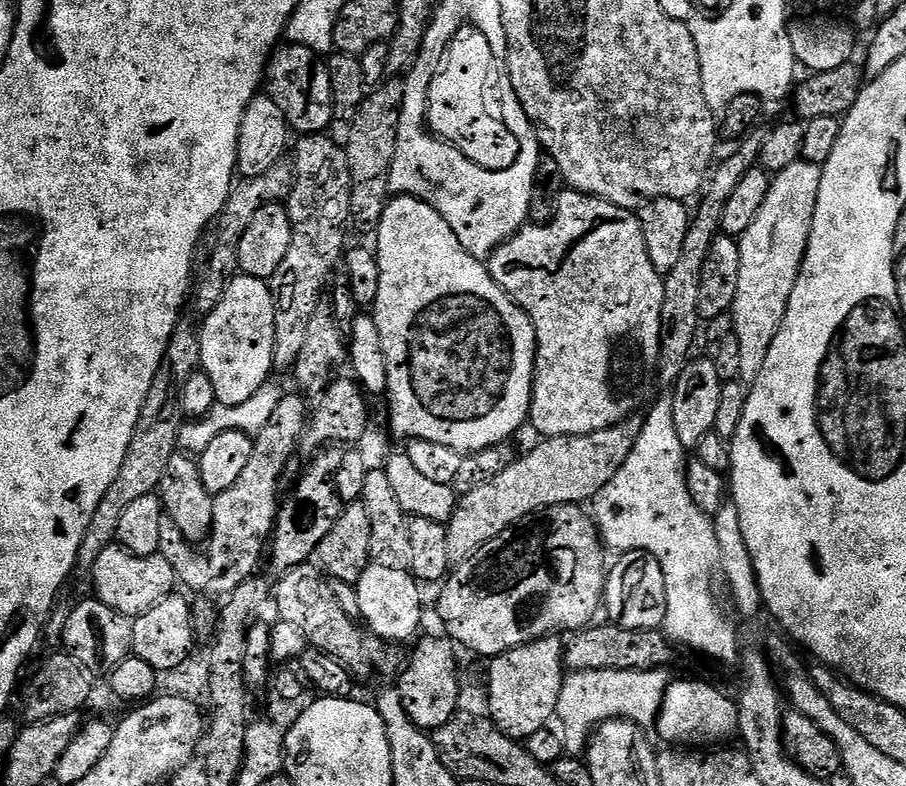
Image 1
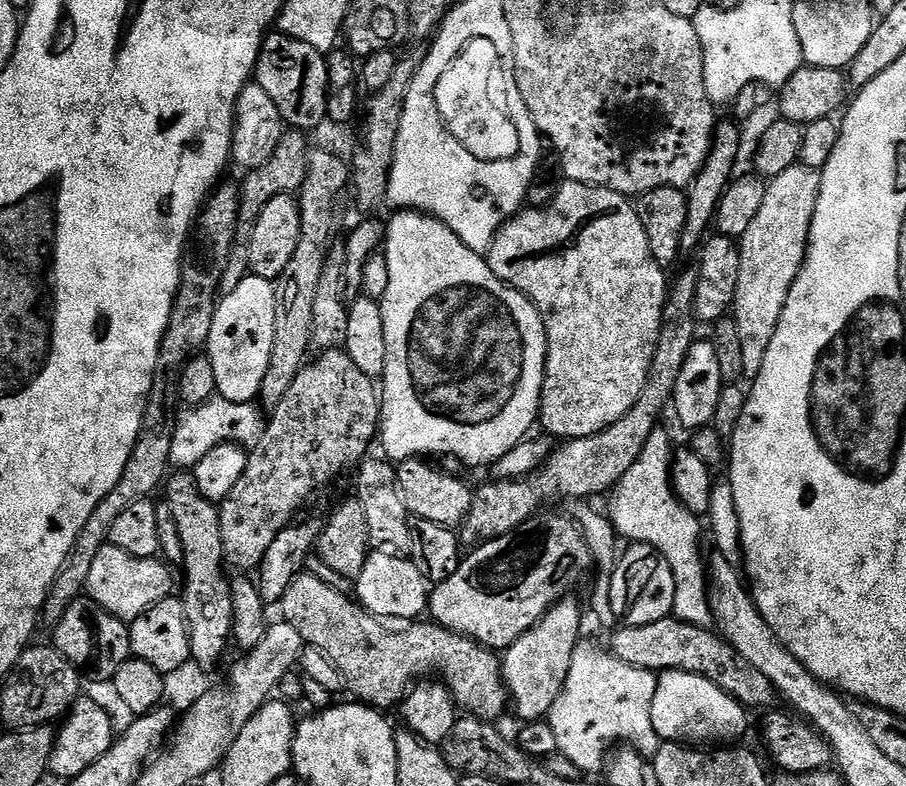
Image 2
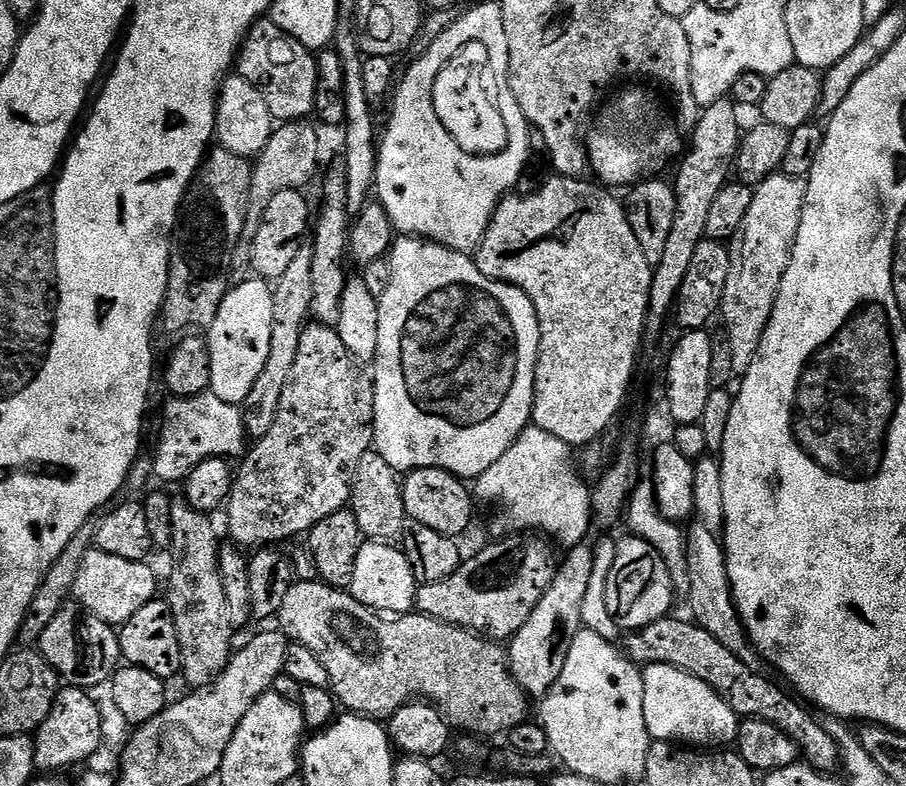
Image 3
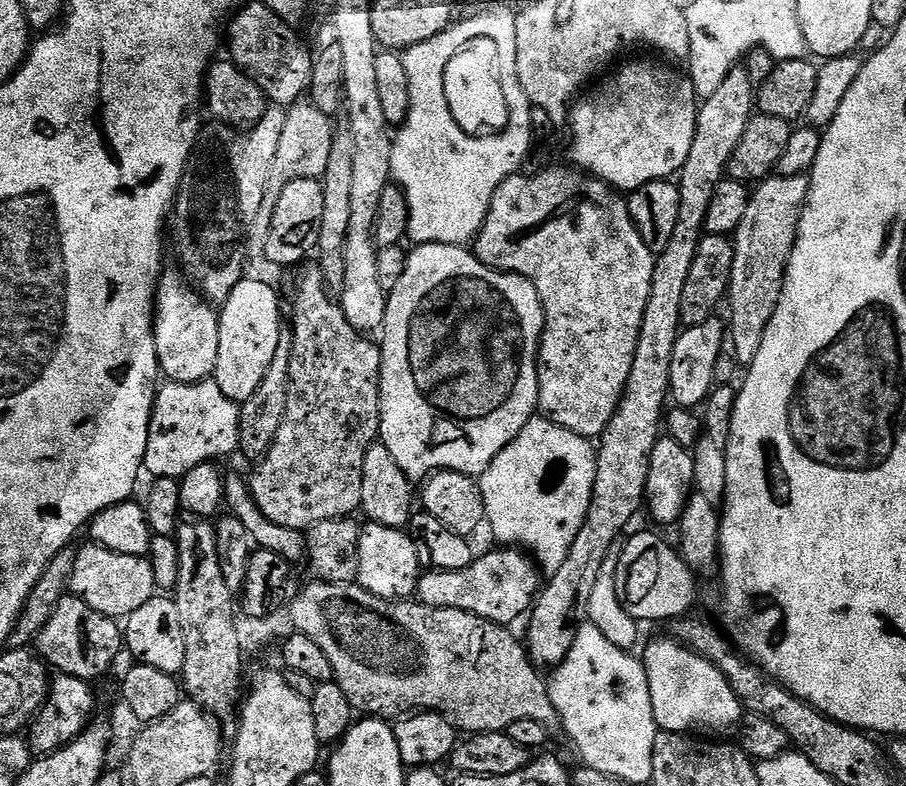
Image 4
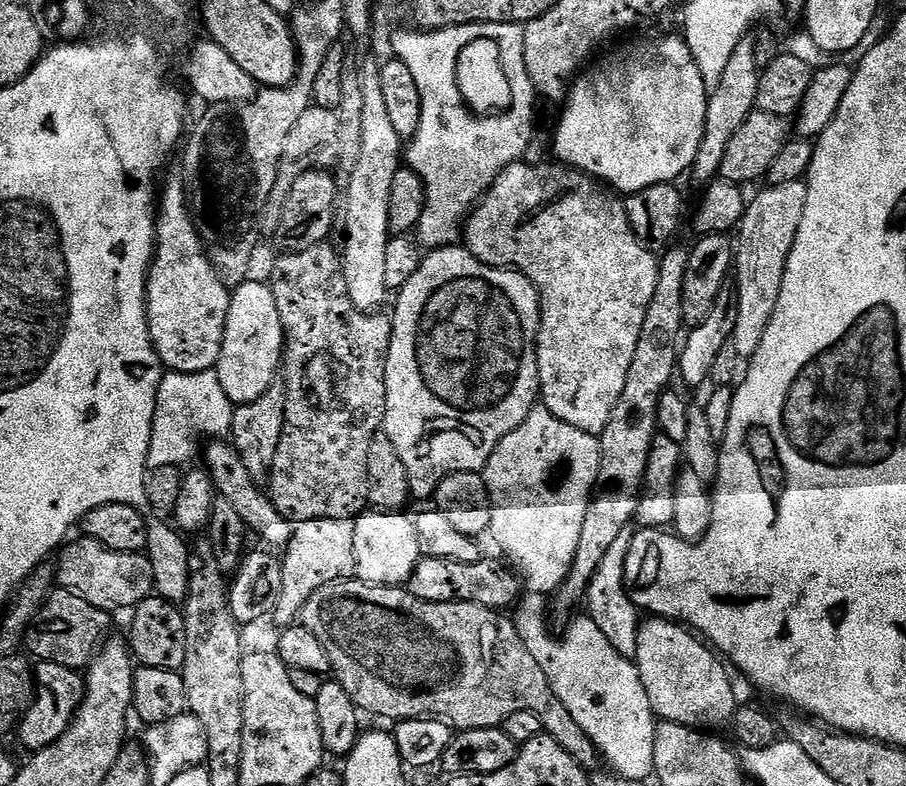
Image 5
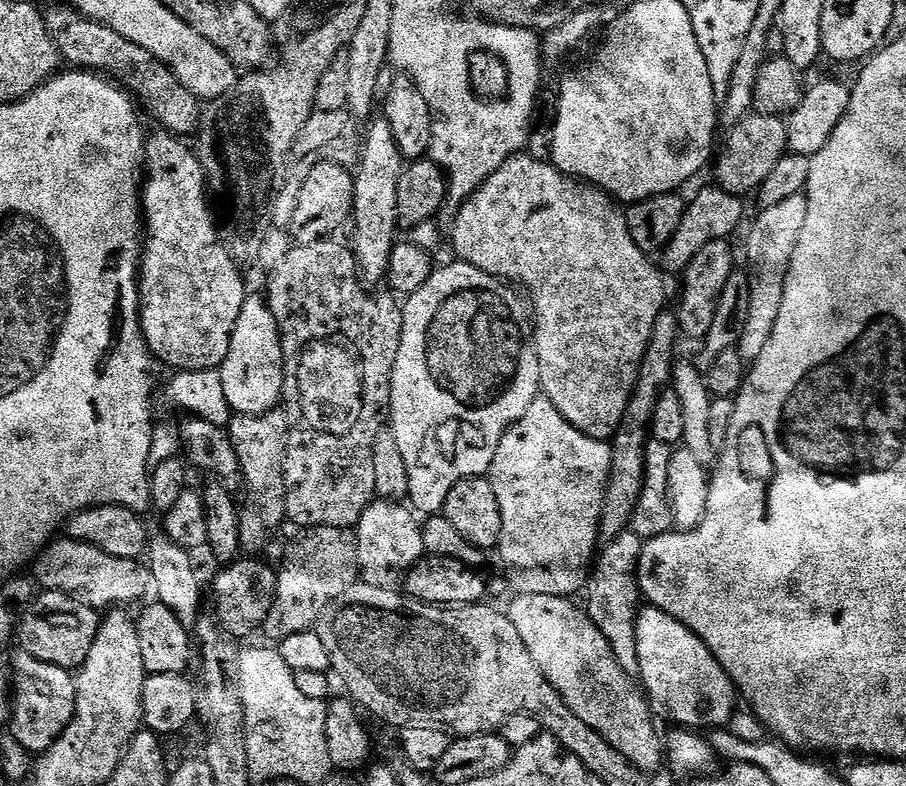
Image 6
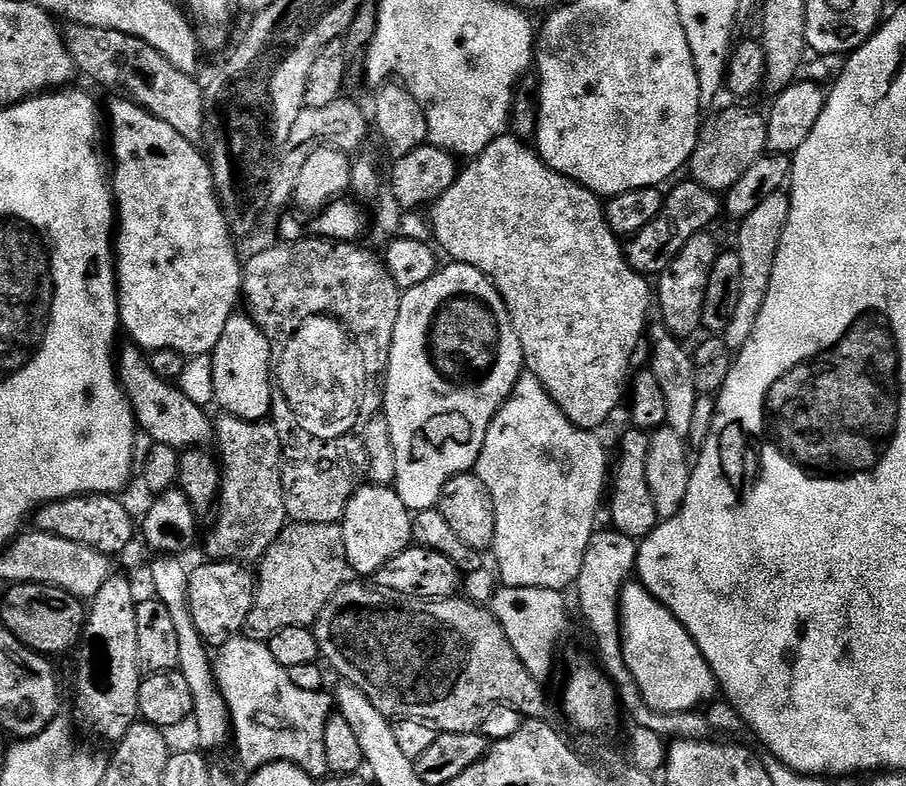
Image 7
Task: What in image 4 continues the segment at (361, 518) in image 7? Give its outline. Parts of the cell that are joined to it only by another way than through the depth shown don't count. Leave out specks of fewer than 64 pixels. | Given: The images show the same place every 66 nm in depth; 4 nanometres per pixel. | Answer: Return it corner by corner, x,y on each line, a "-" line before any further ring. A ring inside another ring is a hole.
365,523
359,538
359,570
356,582
361,588
384,600
409,599
416,591
422,565
417,557
416,544
403,529

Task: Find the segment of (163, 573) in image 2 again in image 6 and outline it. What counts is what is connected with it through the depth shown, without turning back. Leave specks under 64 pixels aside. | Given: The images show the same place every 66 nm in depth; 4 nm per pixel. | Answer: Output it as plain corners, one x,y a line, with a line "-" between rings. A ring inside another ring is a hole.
67,538
53,539
35,557
35,564
36,572
34,571
34,579
41,589
49,592
65,592
73,596
75,600
80,600
83,604
89,604
90,607
97,610
112,610
117,606
128,606
124,604
132,604
135,600
141,599
140,601
143,601
145,599
143,596
147,592
149,594
150,589
153,587
152,575
140,560
127,560
126,558
111,556
94,546

